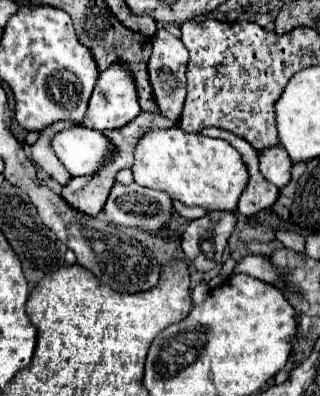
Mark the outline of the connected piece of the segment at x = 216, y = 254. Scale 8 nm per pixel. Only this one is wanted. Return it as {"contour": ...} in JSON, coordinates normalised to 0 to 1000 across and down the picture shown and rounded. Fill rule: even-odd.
{"contour":[[[647,533],[647,543],[584,568],[566,624],[622,684],[647,689],[691,659],[734,568],[741,548],[722,533]]]}

